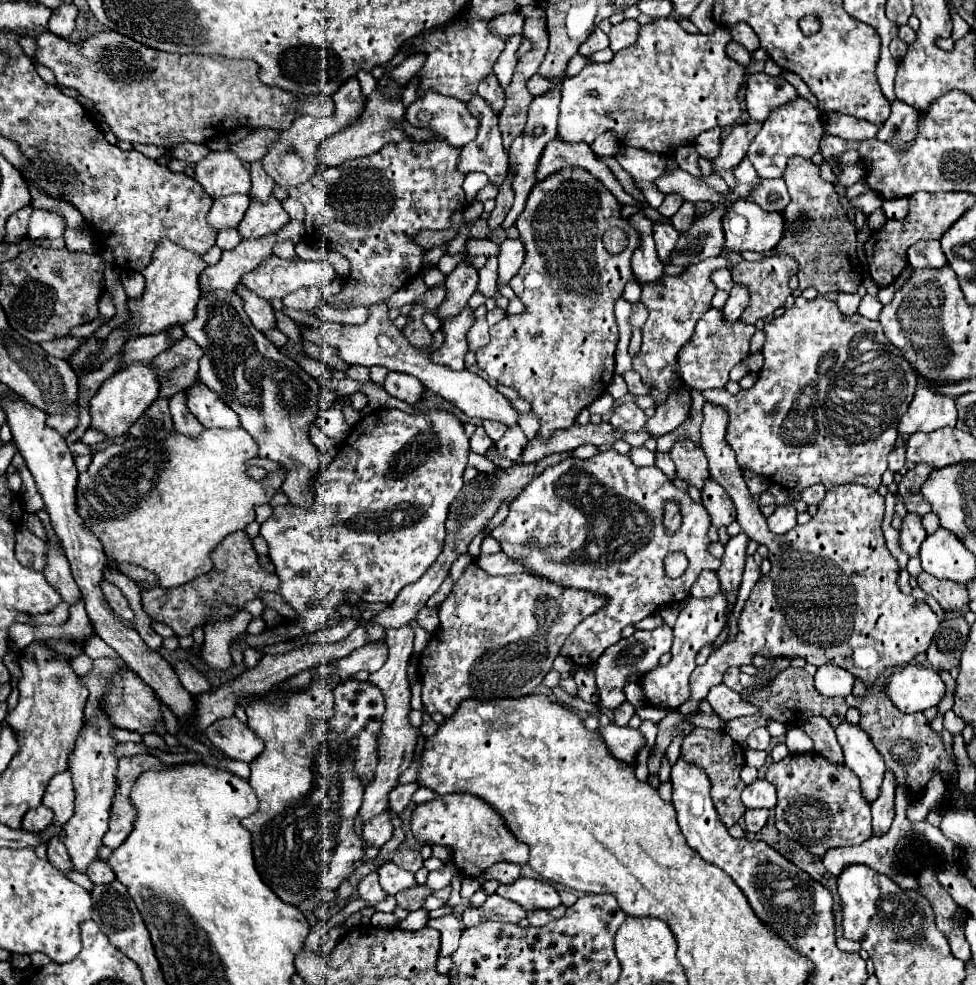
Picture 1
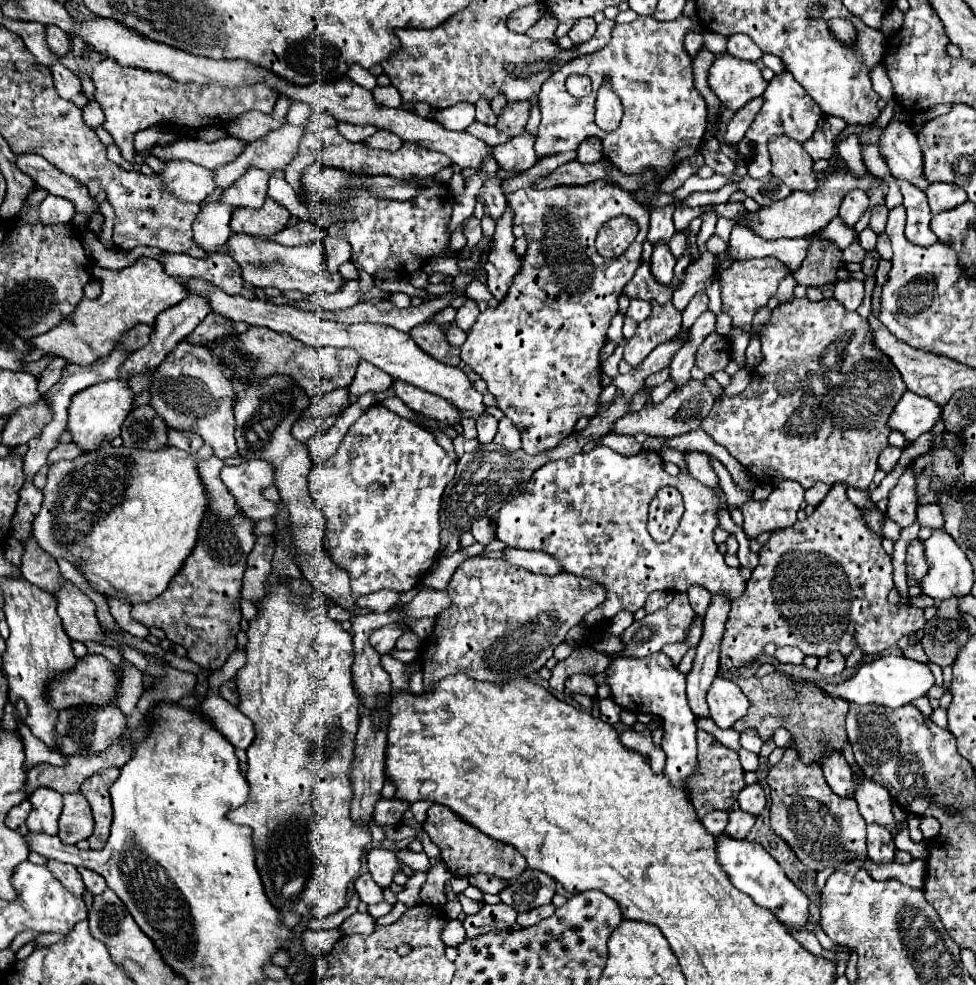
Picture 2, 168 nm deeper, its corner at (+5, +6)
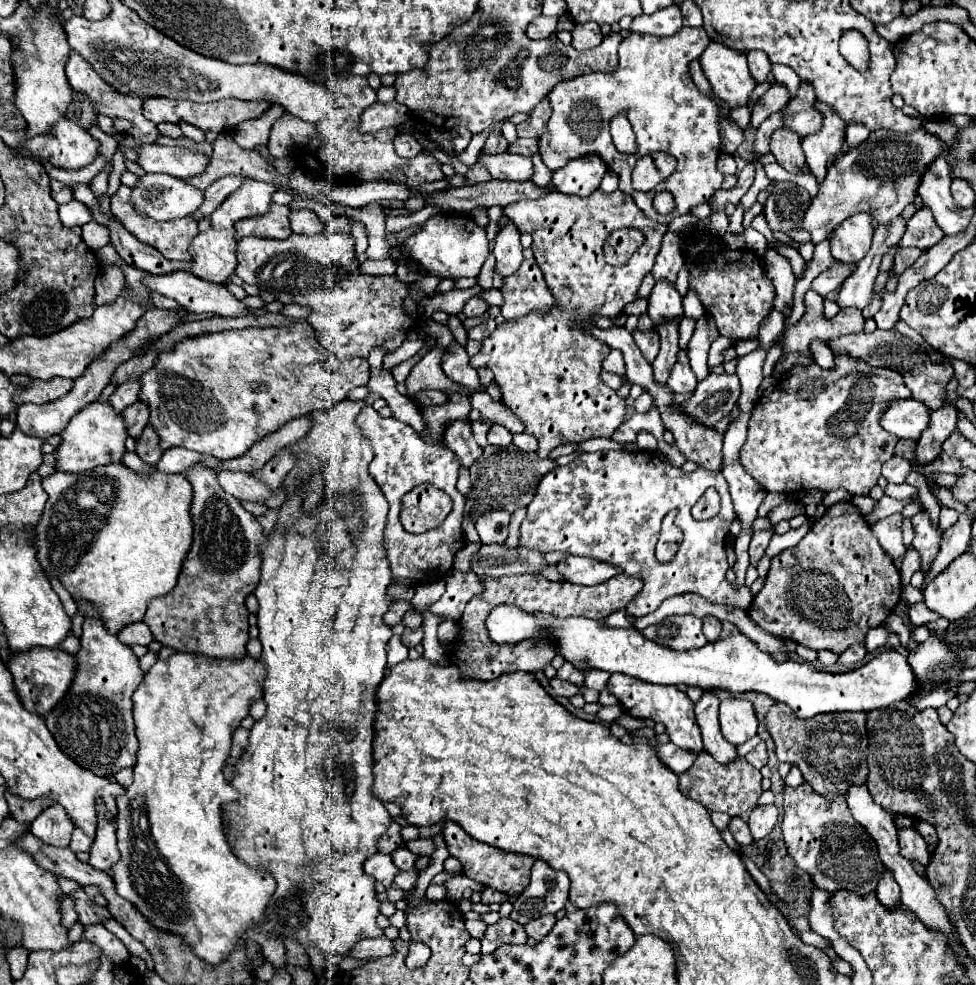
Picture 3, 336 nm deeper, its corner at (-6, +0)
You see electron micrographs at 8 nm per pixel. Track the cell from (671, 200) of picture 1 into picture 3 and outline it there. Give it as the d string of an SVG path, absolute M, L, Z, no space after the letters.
M669 230L663 236L663 244L661 244L661 250L657 254L657 262L653 266L655 280L667 278L669 282L675 282L681 264L683 264L683 242L681 242L681 236Z

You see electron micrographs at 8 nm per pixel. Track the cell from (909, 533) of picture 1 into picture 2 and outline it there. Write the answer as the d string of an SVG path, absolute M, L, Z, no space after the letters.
M910 464L902 472L902 476L898 478L898 484L890 490L886 514L898 526L906 528L916 520L916 508L918 508L916 478L914 478L914 470L912 470L912 464Z

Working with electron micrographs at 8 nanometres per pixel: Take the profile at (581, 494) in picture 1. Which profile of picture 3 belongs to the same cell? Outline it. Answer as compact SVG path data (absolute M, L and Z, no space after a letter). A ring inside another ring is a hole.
M593 452L593 454L581 454L575 462L567 466L559 466L551 470L547 476L537 486L537 494L527 506L527 516L521 524L521 536L519 544L523 548L539 548L539 552L569 552L573 556L585 556L593 558L605 564L611 564L619 568L627 576L639 576L643 580L641 592L627 604L627 614L641 618L651 614L653 610L659 608L659 604L675 594L685 594L685 592L695 592L703 598L707 598L713 604L723 604L731 608L743 608L747 610L751 604L751 588L745 584L743 588L733 586L725 574L729 570L727 564L727 552L725 552L725 538L729 534L729 526L735 520L735 508L731 504L731 494L729 486L723 478L721 472L709 472L705 468L697 468L691 474L685 474L681 468L671 466L665 462L659 452ZM707 488L717 488L721 496L721 510L717 516L709 520L695 520L691 516L691 508L699 500L699 496L705 494ZM677 508L678 515L675 519L675 525L678 526L684 538L675 554L673 562L659 562L655 556L655 544L659 538L659 528L661 520L669 510Z

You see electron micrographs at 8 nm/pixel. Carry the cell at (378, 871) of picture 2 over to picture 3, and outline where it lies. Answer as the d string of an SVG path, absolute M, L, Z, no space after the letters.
M381 852L373 854L371 858L367 858L363 868L365 868L365 872L369 876L373 876L375 880L379 880L385 888L389 888L393 884L395 874L399 872L399 868L393 864L393 858L389 854L381 854Z

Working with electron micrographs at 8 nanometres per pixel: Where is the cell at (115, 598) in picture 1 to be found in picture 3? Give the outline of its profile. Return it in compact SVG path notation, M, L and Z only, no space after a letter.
M135 622L135 624L127 624L121 628L121 632L117 634L119 640L127 646L133 646L133 644L141 644L141 646L149 646L153 642L153 634L151 630L147 628L145 622Z

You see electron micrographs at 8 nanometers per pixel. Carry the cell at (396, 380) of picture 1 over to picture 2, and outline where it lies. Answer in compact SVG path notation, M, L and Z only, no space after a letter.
M394 382L396 396L414 412L424 414L440 424L454 426L460 422L460 412L452 402L446 402L442 396L436 396L432 392L420 390L416 386L408 386L406 382Z

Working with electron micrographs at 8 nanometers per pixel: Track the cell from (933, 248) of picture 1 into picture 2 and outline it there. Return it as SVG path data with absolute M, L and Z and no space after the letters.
M896 180L902 196L904 196L904 208L906 208L906 228L904 234L912 244L918 246L932 246L938 242L936 234L930 230L930 206L926 200L926 194L912 186L910 182L900 182Z

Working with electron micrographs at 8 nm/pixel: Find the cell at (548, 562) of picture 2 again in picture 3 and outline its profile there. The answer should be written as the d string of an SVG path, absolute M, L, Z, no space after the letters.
M569 556L561 562L557 562L555 566L557 566L557 572L567 582L581 584L581 586L595 586L595 584L605 582L611 576L619 574L619 570L609 564L603 564L603 562L597 562L591 558L581 558L581 556Z

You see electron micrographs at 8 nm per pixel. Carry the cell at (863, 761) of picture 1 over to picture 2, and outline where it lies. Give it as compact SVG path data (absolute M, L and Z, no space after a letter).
M866 780L864 784L856 786L856 796L860 814L868 824L880 824L884 826L892 836L896 836L906 822L896 822L892 814L892 802L888 790L884 790L880 784Z

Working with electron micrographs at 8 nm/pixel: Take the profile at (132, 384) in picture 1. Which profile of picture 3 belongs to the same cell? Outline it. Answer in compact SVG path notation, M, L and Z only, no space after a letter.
M95 400L87 404L81 412L77 412L69 426L63 430L61 446L55 450L57 456L57 470L63 472L81 472L81 470L91 470L99 464L109 464L109 462L119 462L121 456L125 454L125 440L127 440L127 424L123 420L123 412L115 412L111 408L111 402L105 400Z

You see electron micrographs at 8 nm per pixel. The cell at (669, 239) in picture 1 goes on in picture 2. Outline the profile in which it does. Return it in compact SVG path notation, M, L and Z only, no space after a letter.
M654 246L650 270L652 270L652 276L656 278L656 282L660 282L662 286L670 286L672 276L674 276L674 266L676 266L676 260L670 254L668 246Z

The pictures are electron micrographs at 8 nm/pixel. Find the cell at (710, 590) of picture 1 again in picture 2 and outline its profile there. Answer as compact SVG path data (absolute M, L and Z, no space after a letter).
M692 586L692 590L688 590L688 598L690 598L690 604L692 604L694 614L696 614L698 618L704 618L712 596L710 596L704 588L700 588L700 586Z

